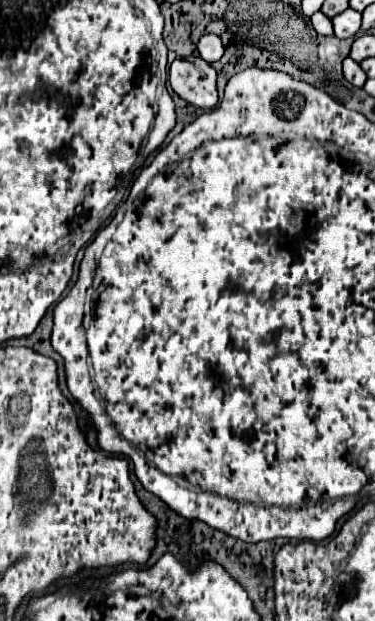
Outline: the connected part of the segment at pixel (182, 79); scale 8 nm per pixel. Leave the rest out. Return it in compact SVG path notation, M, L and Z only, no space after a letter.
M199 56L177 58L169 68L169 84L185 102L199 108L215 108L217 72Z

